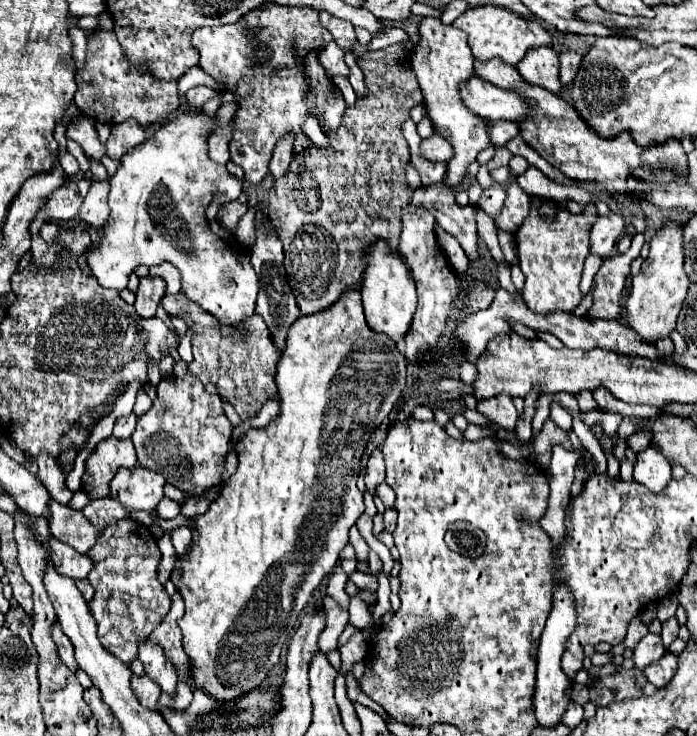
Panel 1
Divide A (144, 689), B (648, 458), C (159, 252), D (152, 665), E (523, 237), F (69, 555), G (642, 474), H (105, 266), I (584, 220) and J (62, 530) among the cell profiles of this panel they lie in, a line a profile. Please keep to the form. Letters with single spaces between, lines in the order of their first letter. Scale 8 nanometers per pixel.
A
B G
C H
D
E I
F
J

